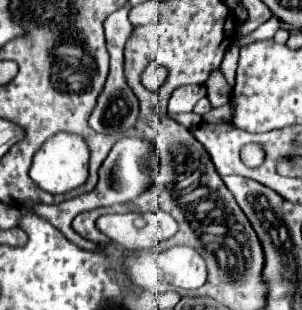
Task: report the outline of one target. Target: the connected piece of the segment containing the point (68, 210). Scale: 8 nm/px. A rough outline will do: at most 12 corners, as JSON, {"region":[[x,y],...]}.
{"region":[[119,139],[97,187],[59,205],[31,207],[71,243],[75,215],[137,199],[159,171],[157,147]]}

